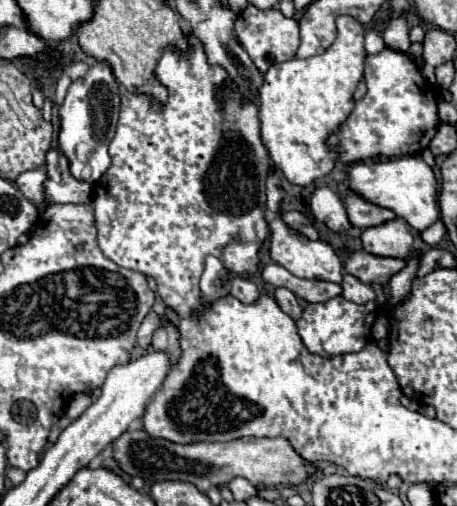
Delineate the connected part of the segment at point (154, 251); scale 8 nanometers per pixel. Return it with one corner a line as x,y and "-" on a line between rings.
190,31
186,33
188,39
188,51
180,51
178,47
166,47
156,69
154,69
154,77
168,89
168,101
162,105
158,101
154,101
154,97
146,95
146,93
124,93
122,95
122,105
120,105
120,119
116,125
116,133
110,141
110,167
108,171
100,177
100,181
94,183
94,221
96,221
96,229
98,229
98,245
100,251
104,253
106,259
114,261
116,265
124,267
124,269
132,269
132,271
140,271
148,277
156,279
157,294
166,303
166,307
170,307
179,317
190,317
195,310
203,310
206,305
202,303
202,295
200,295
200,275
204,271
204,259
206,255
214,255
222,260
224,267
228,269
226,277
224,277
224,287
228,287
228,281
232,281
236,275
252,275
258,269
258,251
262,247
262,243
266,241
266,237
270,235
270,227
266,223
266,179
272,171
270,165
270,157
268,151
260,139
260,121
258,121
258,107
256,101
244,97
238,87
234,85
234,81
228,79
228,73
220,67
220,65
210,65
206,59
206,51
202,49
202,43
198,41
198,37
194,37

